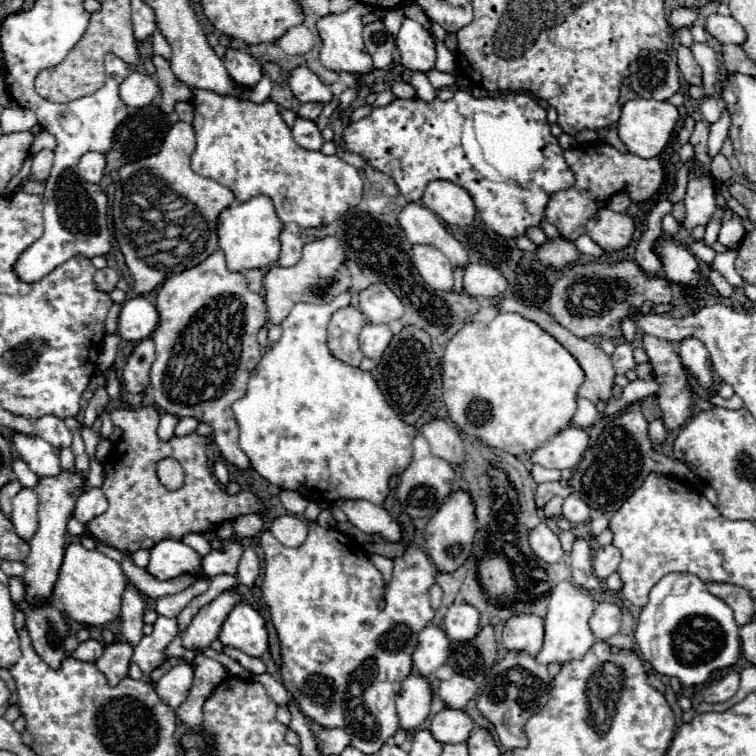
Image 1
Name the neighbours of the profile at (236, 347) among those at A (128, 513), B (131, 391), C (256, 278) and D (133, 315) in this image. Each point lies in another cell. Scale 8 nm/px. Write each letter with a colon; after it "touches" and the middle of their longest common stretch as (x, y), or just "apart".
A: touches (156, 406)
B: touches (152, 363)
C: touches (249, 287)
D: touches (158, 318)

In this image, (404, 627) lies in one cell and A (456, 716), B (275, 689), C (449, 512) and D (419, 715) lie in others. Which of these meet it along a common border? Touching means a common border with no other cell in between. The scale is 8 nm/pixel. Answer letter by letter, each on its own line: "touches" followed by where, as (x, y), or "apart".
A: apart
B: touches (285, 687)
C: touches (430, 559)
D: touches (397, 697)

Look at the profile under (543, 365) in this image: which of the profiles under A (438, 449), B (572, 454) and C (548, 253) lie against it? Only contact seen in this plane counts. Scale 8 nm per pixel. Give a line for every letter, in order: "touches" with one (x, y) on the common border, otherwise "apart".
A: touches (453, 423)
B: touches (548, 439)
C: apart

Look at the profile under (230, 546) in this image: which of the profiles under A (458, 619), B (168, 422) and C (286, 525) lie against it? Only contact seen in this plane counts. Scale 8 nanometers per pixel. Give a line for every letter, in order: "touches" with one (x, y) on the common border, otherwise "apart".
A: apart
B: apart
C: apart

